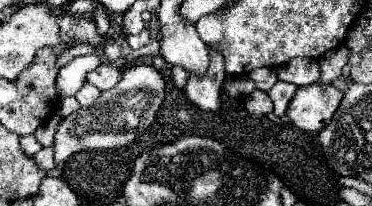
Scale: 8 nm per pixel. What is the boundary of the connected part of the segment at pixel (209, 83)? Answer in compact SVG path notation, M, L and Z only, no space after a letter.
M209 47L209 53L211 53L211 65L209 65L207 73L203 77L189 77L189 81L185 85L185 93L187 93L187 99L195 107L199 107L203 111L217 111L223 77L225 77L223 53L219 53L219 49L211 49L211 47Z

